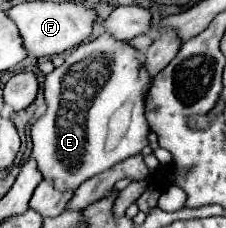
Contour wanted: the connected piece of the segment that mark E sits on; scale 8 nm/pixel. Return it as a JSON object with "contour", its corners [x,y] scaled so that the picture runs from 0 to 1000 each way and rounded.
{"contour":[[[451,149],[407,184],[372,184],[283,263],[274,289],[239,298],[195,342],[195,439],[204,491],[177,509],[133,570],[142,693],[168,719],[195,789],[221,789],[248,833],[336,833],[363,798],[442,763],[593,675],[619,675],[655,640],[664,553],[646,535],[637,404],[664,368],[664,325],[637,281],[637,237],[549,175],[513,175],[496,149]]]}

